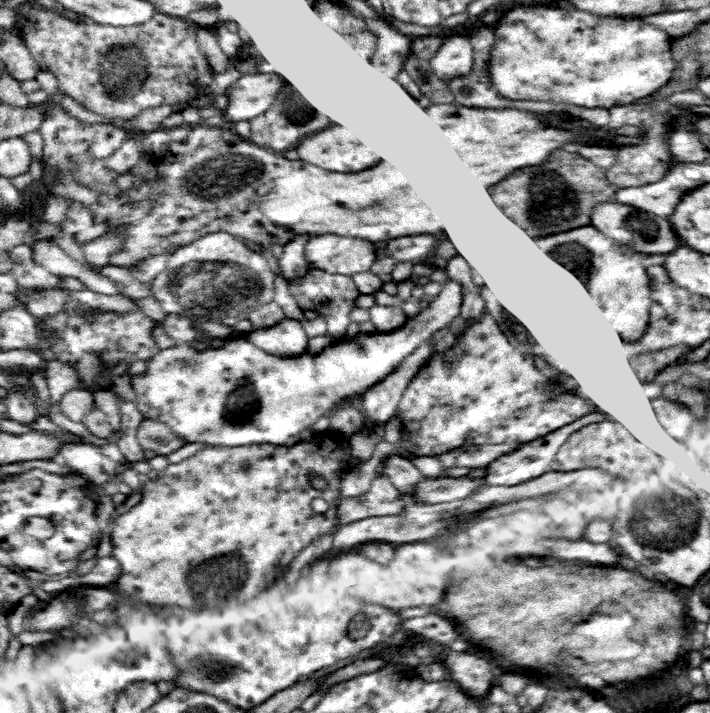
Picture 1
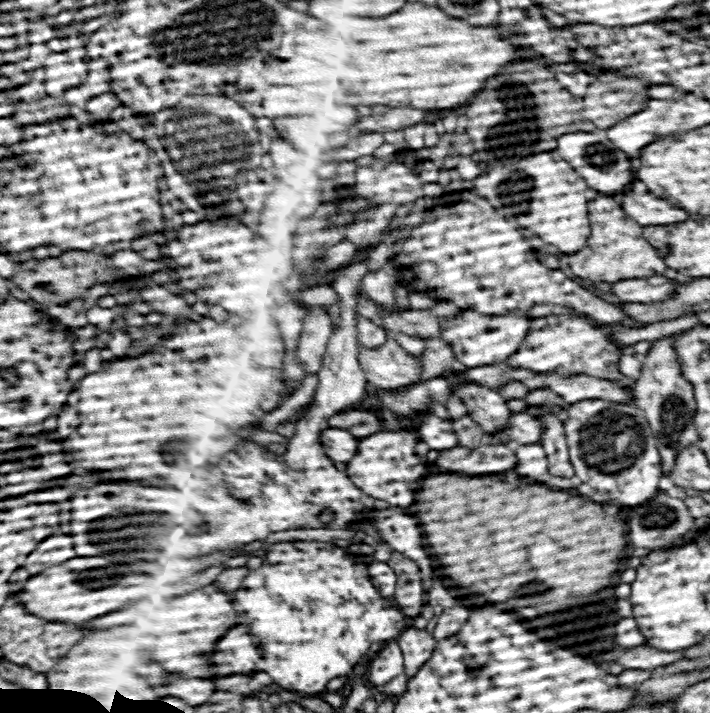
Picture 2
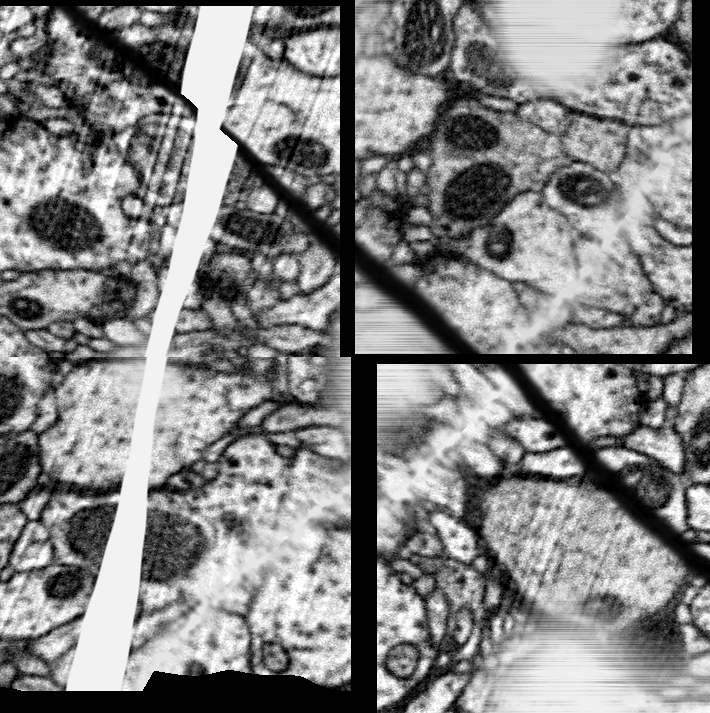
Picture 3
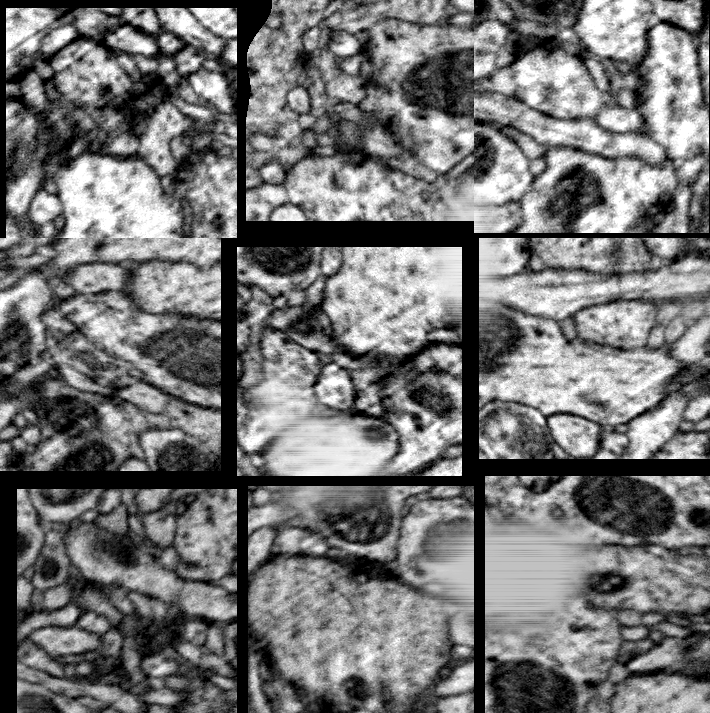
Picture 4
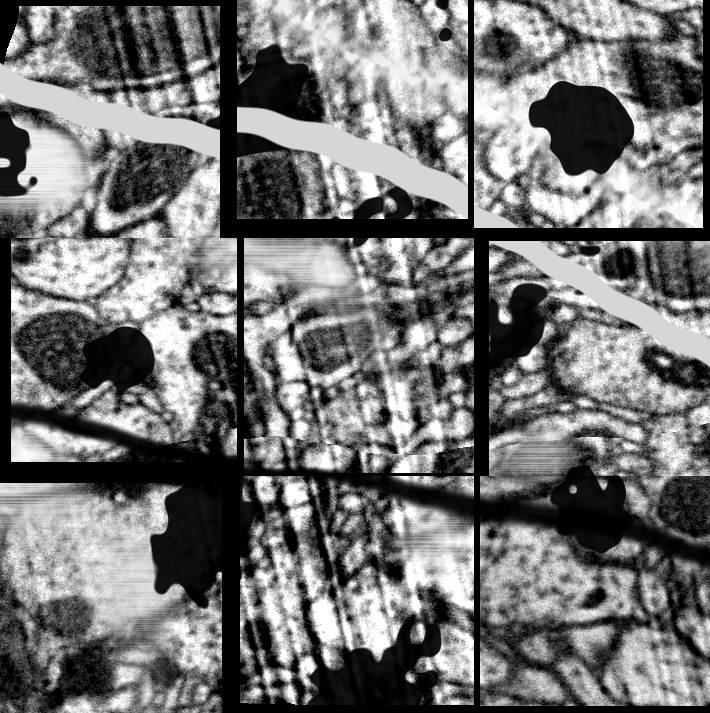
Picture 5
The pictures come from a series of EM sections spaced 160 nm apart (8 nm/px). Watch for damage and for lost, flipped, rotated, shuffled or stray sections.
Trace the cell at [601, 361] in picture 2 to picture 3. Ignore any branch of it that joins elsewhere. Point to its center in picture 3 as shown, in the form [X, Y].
[570, 405]

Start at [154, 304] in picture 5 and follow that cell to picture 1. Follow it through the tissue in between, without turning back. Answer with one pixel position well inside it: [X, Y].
[675, 316]

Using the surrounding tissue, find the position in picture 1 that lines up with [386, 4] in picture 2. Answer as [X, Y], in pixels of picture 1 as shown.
[357, 157]

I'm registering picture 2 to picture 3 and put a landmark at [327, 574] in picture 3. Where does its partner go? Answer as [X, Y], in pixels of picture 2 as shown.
[314, 579]

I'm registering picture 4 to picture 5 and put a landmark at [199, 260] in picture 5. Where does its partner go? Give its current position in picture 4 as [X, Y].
[627, 76]

